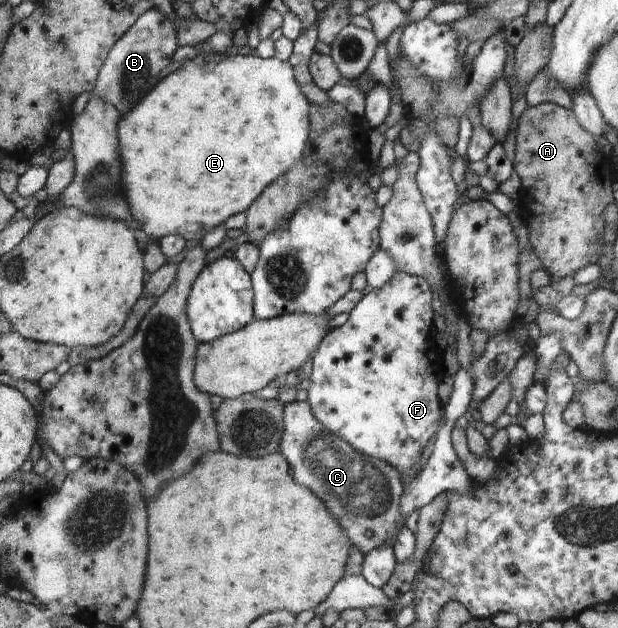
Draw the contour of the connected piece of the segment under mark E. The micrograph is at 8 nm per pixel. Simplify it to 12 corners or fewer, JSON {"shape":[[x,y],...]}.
{"shape":[[201,54],[119,120],[138,226],[202,240],[299,158],[289,61]]}

